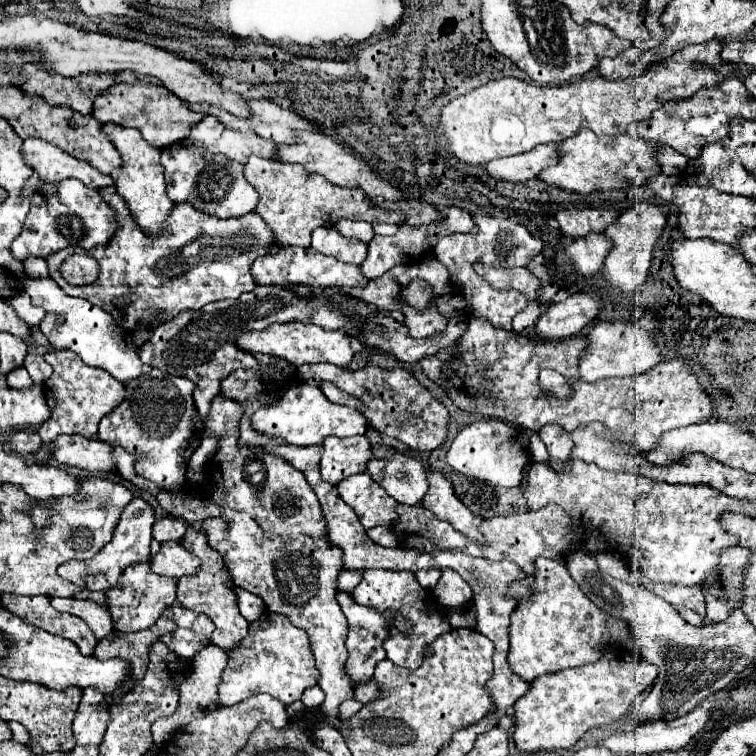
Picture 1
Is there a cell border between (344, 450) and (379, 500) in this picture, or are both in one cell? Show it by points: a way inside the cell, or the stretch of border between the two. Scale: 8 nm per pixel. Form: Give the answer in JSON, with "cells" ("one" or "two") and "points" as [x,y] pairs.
{"cells":"two","points":[[336,486],[341,481],[344,481],[346,478],[352,477],[353,475],[368,472]]}

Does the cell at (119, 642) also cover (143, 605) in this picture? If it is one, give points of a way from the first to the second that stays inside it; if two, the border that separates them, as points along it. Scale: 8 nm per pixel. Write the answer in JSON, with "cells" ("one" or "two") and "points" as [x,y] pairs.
{"cells":"two","points":[[114,630],[122,631],[123,633],[144,631],[152,627],[161,618],[166,608],[170,608]]}

